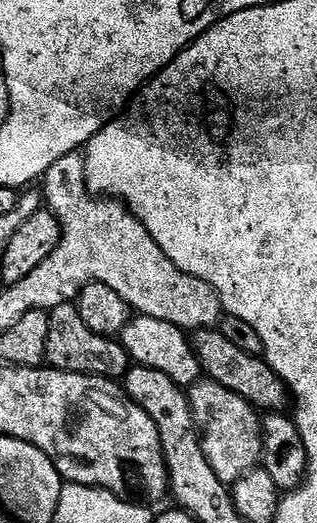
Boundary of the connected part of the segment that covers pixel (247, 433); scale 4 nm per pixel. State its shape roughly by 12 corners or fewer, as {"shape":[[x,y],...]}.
{"shape":[[207,378],[188,401],[206,462],[236,484],[261,463],[261,413]]}

